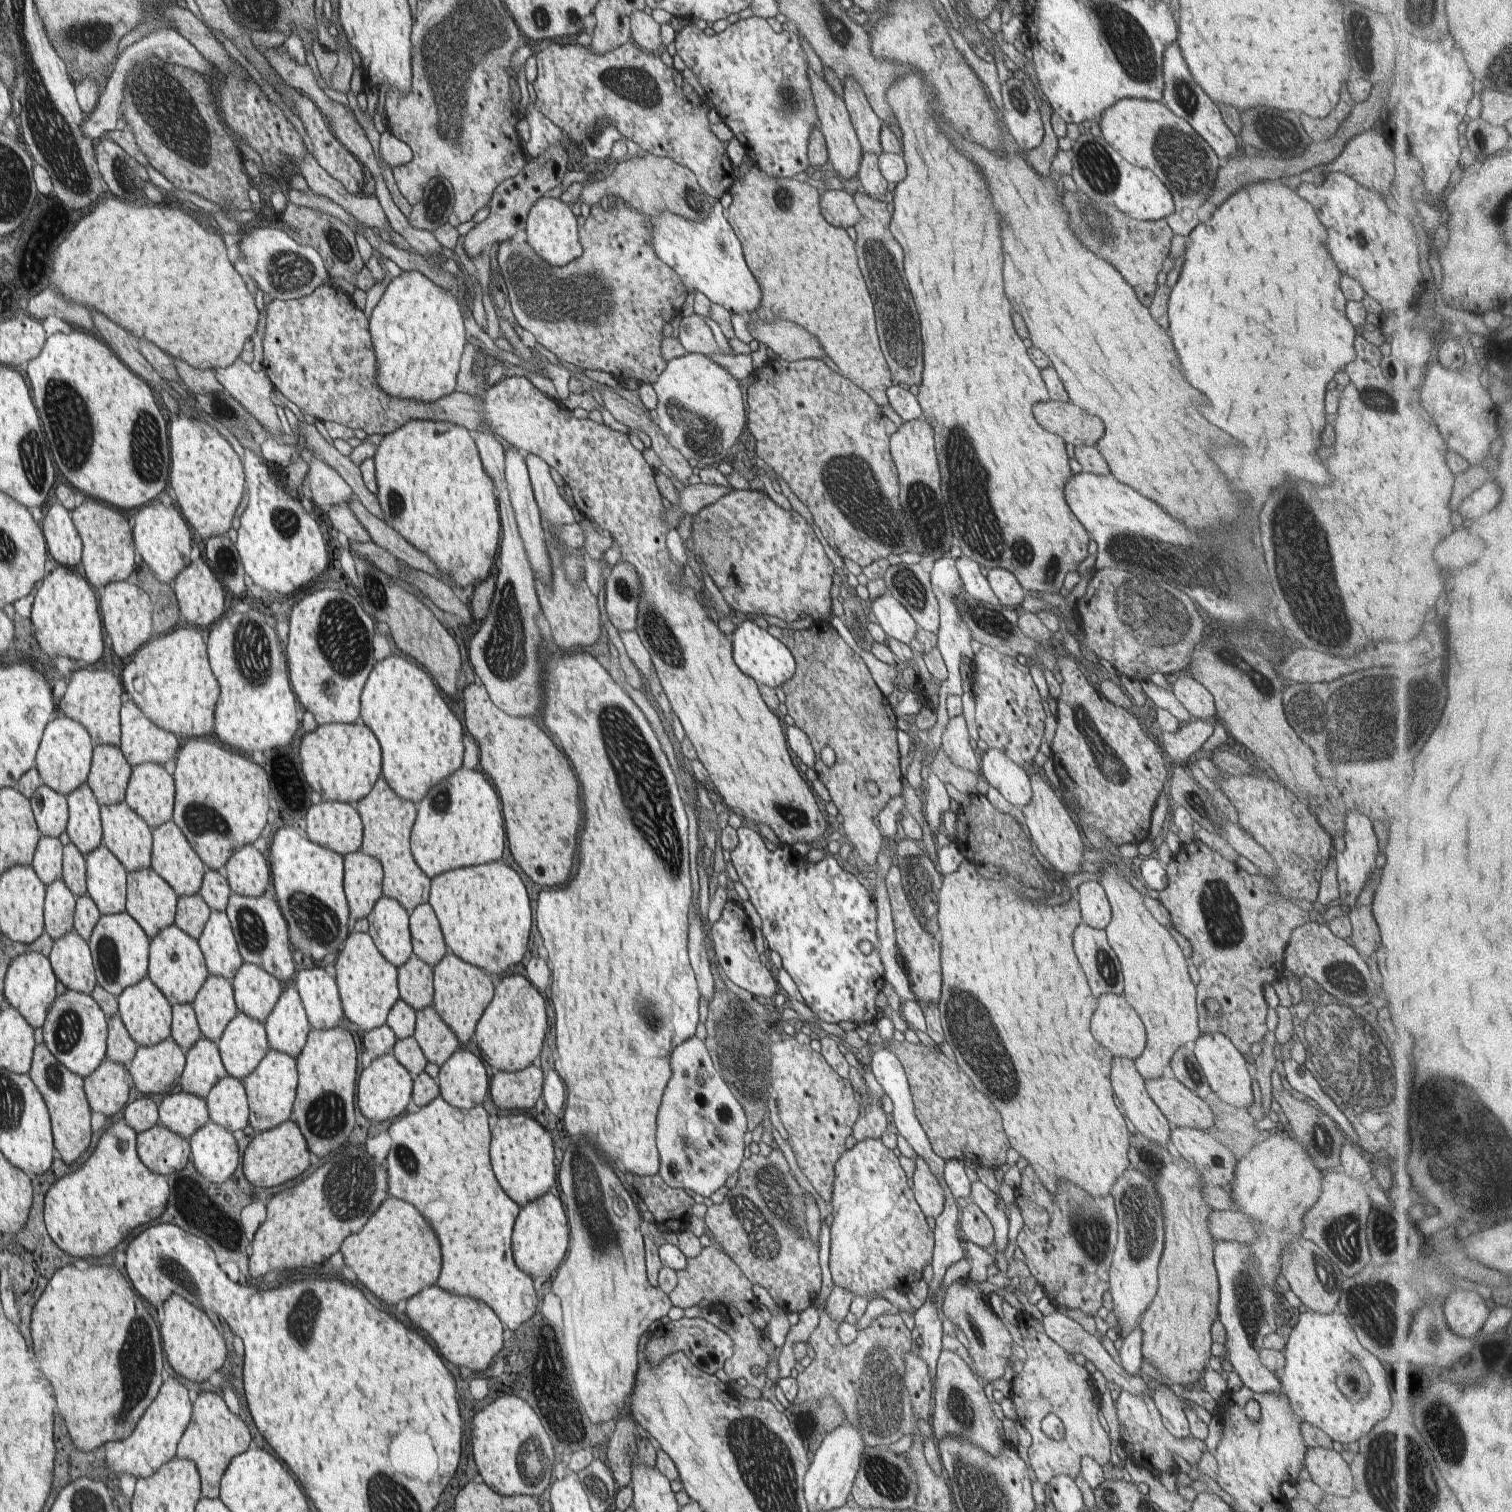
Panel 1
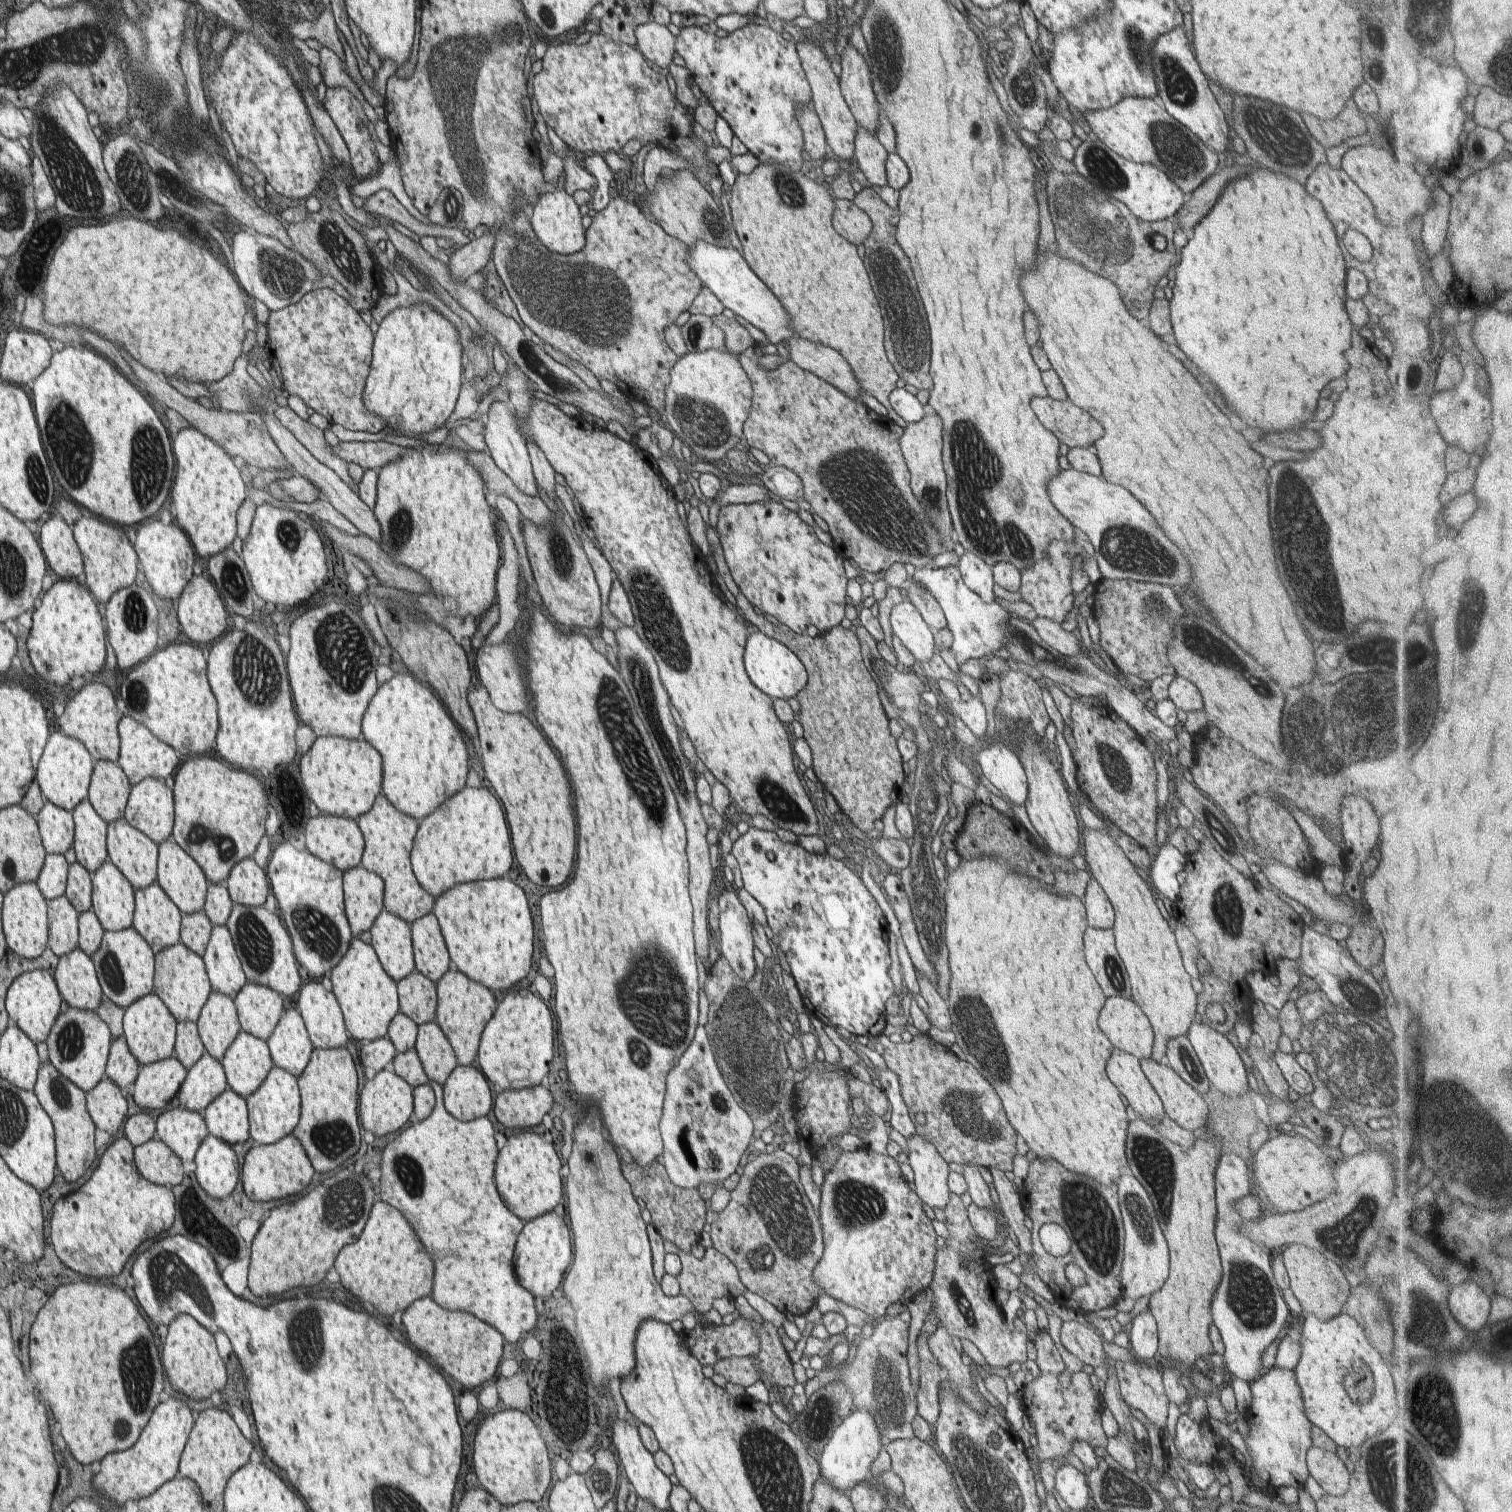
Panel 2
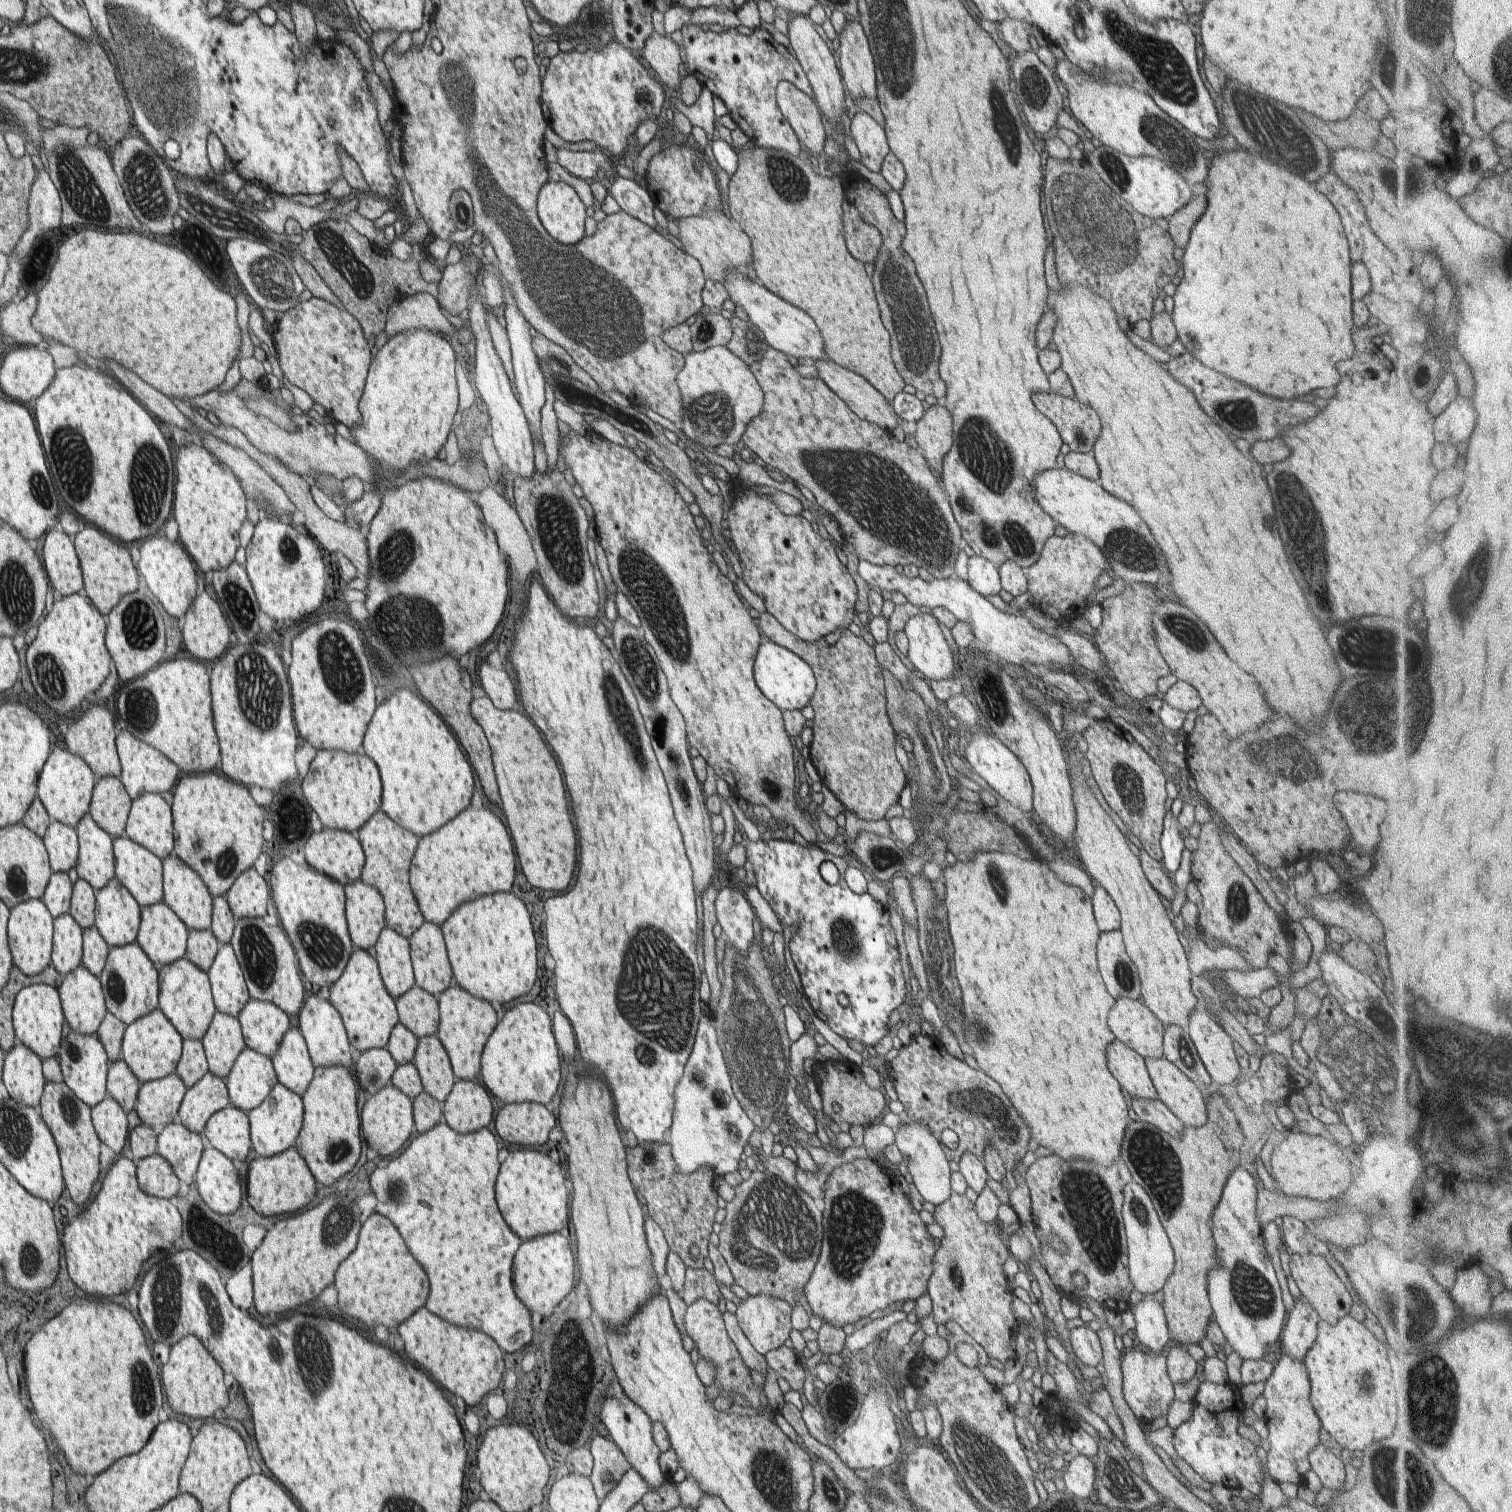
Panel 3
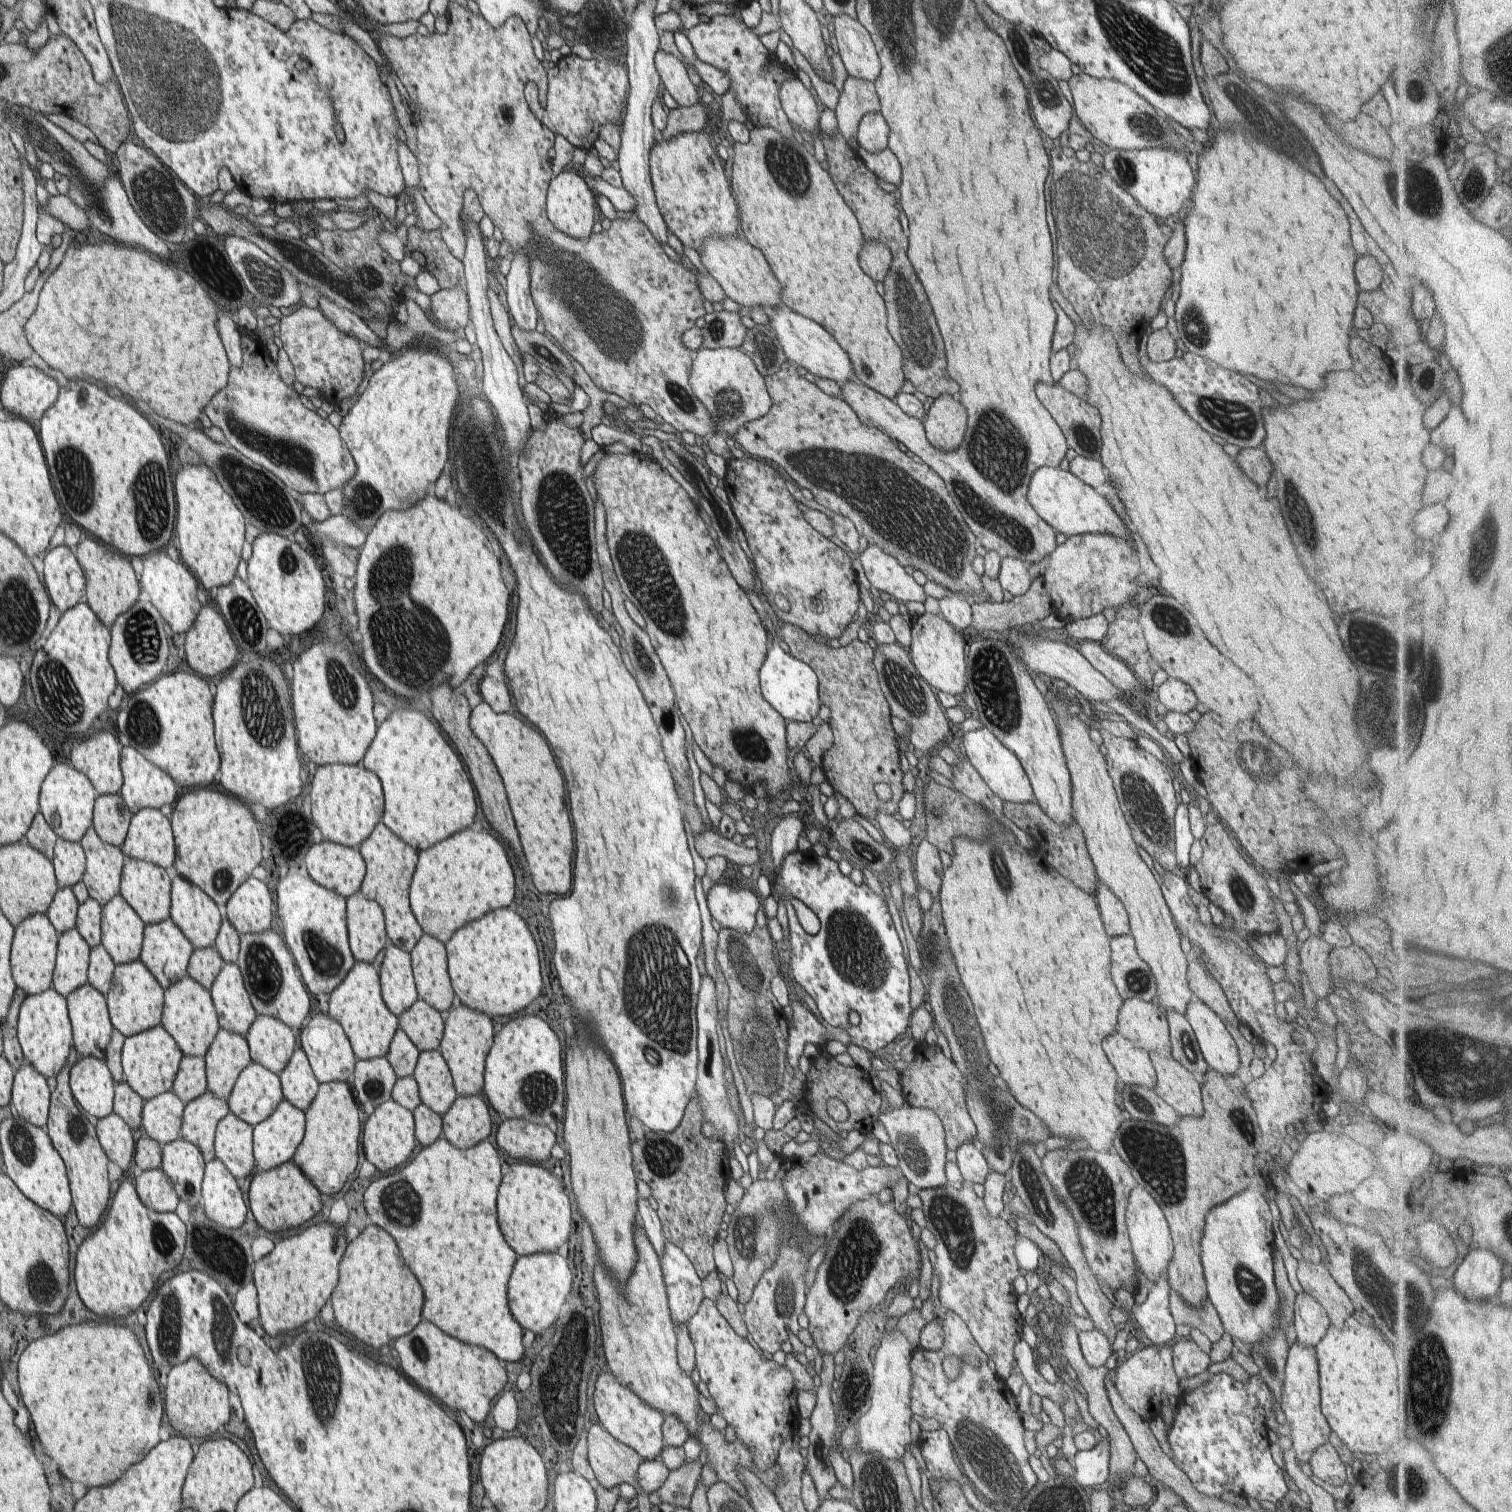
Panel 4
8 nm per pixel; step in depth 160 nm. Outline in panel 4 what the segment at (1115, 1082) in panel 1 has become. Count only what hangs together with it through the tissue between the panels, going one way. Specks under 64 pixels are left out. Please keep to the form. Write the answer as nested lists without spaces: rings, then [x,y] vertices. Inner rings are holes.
[[[1118,1030],[1103,1040],[1103,1049],[1116,1069],[1118,1080],[1153,1089],[1157,1078],[1148,1051],[1123,1037]]]

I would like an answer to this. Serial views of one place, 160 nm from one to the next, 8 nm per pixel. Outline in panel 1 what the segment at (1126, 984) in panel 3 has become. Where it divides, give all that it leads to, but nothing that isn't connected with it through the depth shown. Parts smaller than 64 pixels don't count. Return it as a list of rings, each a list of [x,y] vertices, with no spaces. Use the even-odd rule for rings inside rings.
[[[1083,922],[1073,934],[1073,947],[1094,996],[1122,994],[1123,972],[1120,961],[1110,946],[1105,929],[1095,929]]]

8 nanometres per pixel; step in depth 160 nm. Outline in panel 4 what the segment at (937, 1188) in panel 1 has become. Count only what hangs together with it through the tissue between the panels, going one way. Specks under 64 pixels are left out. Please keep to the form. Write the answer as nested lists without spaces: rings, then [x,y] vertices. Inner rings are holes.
[[[904,1100],[903,1105],[891,1112],[881,1113],[878,1119],[889,1134],[890,1145],[900,1158],[899,1168],[909,1182],[924,1190],[943,1187],[947,1183],[944,1172],[948,1152],[945,1128],[934,1110],[915,1107]]]

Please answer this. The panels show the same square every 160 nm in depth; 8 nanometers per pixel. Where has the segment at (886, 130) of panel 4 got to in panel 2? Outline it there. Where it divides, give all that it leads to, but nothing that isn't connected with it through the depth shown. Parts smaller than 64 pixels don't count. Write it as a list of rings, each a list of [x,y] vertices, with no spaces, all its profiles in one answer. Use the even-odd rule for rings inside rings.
[[[857,126],[855,136],[854,162],[860,168],[861,179],[869,186],[885,186],[887,184],[887,150],[878,140],[876,133],[871,133]]]

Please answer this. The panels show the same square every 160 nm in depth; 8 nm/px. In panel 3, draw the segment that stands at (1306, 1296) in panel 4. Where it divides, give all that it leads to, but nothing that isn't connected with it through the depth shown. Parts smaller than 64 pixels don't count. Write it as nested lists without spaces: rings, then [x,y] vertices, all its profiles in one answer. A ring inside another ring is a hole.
[[[1301,1295],[1286,1317],[1288,1321],[1282,1330],[1279,1352],[1303,1360],[1316,1340],[1319,1316]]]

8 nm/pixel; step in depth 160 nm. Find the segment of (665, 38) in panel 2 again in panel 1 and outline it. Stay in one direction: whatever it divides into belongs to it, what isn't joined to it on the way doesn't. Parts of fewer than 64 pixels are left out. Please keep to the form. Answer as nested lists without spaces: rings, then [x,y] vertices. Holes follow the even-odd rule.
[[[636,11],[630,15],[631,38],[644,52],[660,54],[664,50],[660,38],[660,25],[652,15]]]

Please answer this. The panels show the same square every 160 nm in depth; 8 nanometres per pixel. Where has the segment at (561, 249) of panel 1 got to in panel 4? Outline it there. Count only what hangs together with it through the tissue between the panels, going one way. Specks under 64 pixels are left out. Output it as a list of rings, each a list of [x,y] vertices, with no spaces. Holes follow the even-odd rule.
[[[572,167],[560,170],[554,177],[548,192],[548,215],[550,222],[554,223],[559,231],[571,236],[572,238],[588,238],[594,226],[594,210],[596,210],[596,197],[592,189],[583,179],[581,172]]]

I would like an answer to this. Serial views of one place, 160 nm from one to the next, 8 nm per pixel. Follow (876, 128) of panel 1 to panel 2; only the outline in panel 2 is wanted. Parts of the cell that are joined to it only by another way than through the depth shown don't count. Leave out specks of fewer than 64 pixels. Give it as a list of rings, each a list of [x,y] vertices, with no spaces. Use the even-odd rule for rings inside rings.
[[[847,40],[841,47],[842,96],[850,107],[858,126],[875,133],[880,107],[873,91],[873,77],[869,61]]]

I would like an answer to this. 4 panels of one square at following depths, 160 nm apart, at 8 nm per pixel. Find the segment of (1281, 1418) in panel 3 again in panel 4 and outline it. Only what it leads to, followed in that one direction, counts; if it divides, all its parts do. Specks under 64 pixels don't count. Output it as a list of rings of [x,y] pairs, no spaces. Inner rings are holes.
[[[1294,1342],[1288,1350],[1284,1366],[1284,1386],[1277,1405],[1286,1417],[1286,1424],[1291,1428],[1292,1450],[1297,1464],[1309,1462],[1316,1448],[1329,1442],[1331,1428],[1322,1414],[1320,1406],[1320,1385],[1318,1376],[1318,1358],[1314,1347]]]

